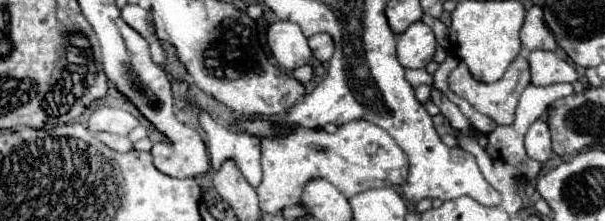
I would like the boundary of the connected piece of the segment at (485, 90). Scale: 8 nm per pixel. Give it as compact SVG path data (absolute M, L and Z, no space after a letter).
M521 55L509 65L507 73L505 73L499 81L489 83L489 85L487 85L487 83L481 83L481 81L477 81L477 79L473 79L471 73L469 73L469 69L467 69L467 65L465 65L463 61L459 61L459 65L457 65L457 67L451 71L451 75L449 75L449 89L455 91L459 97L467 99L479 113L491 117L497 125L509 125L509 123L513 123L515 107L517 107L519 95L523 93L523 89L525 89L529 83L531 83L529 63L527 63L527 59L521 57Z

